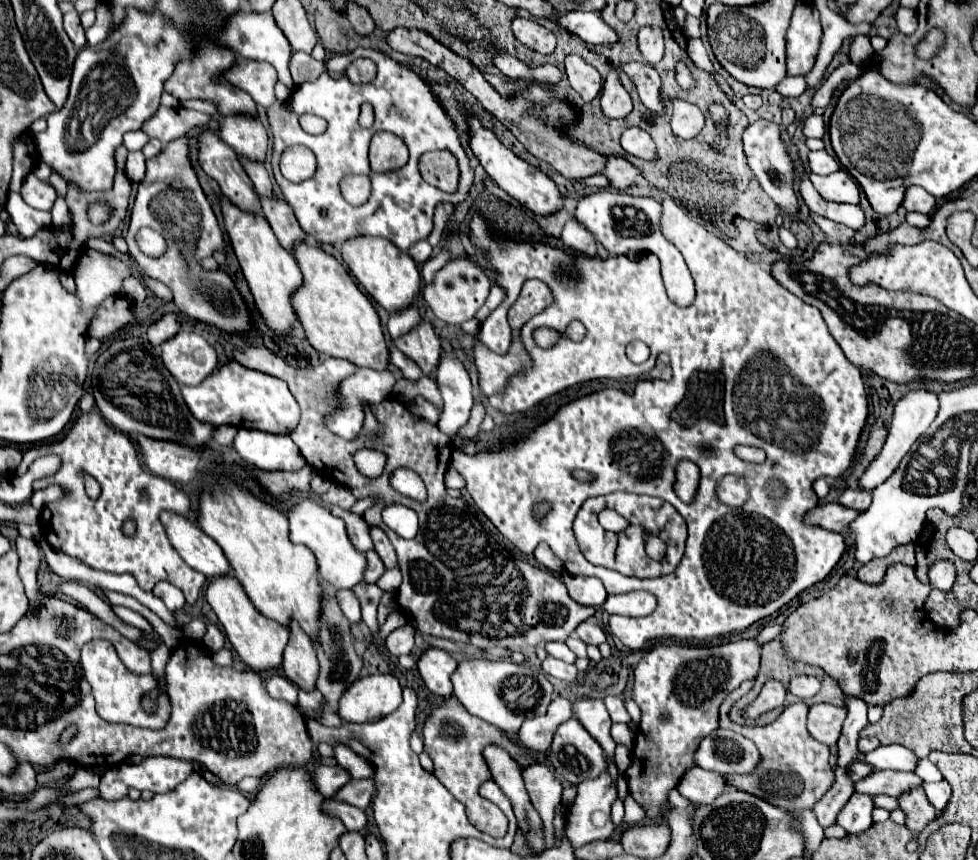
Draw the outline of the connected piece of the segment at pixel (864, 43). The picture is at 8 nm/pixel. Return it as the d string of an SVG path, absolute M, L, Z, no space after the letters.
M857 35L852 38L849 57L855 65L865 65L871 55L873 55L873 48L867 35Z

